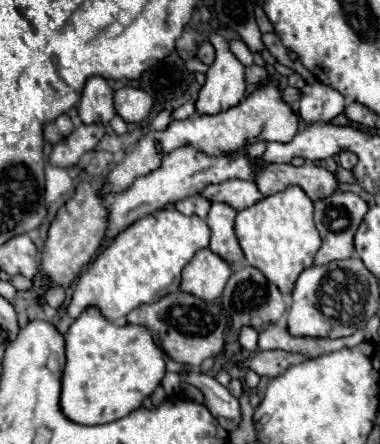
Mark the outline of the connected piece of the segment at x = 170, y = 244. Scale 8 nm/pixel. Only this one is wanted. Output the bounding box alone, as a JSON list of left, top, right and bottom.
[66,208,210,326]

